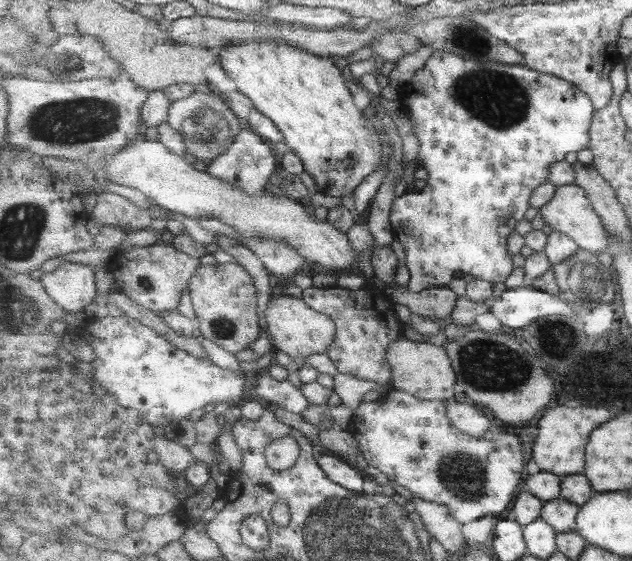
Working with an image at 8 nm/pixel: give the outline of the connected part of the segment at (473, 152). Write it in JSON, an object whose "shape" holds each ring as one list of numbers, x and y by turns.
{"shape":[[445,50,435,51,427,66,417,72,414,81,407,86,406,91,403,91,403,93,409,94,405,104,409,108,408,114,422,144,419,161,422,161,422,166,426,167,430,174,427,186,423,190,416,191,410,188,398,199,398,203,393,210,394,234,405,248,407,257,405,266,408,266,412,274,409,291,421,293,432,287,448,287,451,282,456,280,455,274,459,271,462,271,465,275,472,275,474,279,482,279,493,283,507,282,509,276,515,272,513,254,509,250,509,236,513,232,517,232,519,222,527,219,527,212,532,208,531,198,533,198,533,192,541,184,550,182,549,178,551,178,555,162,567,160,567,154,581,152,581,150,591,146,592,126,598,114,596,103,593,102,591,95,569,82,568,79,543,73,528,67,526,64,511,66,511,64,499,64,497,61,475,60]]}

